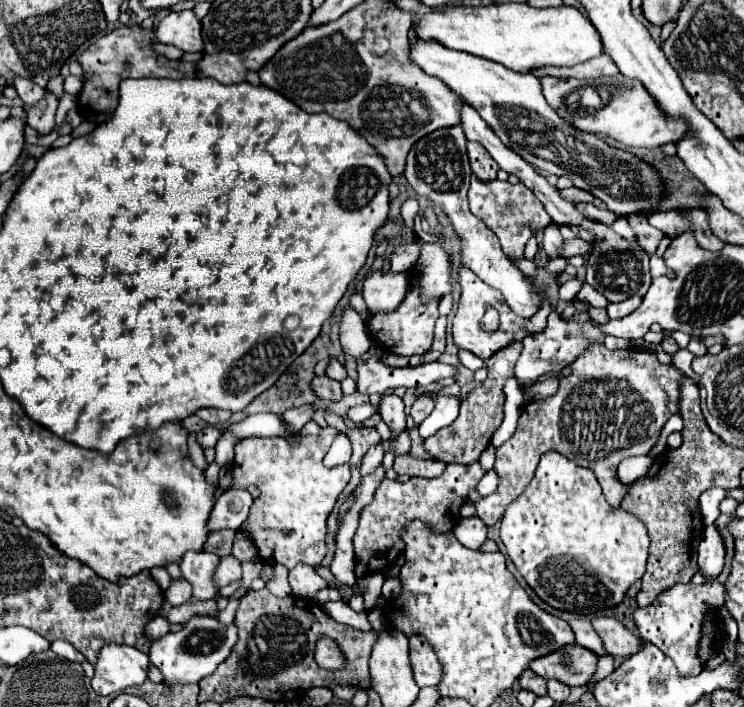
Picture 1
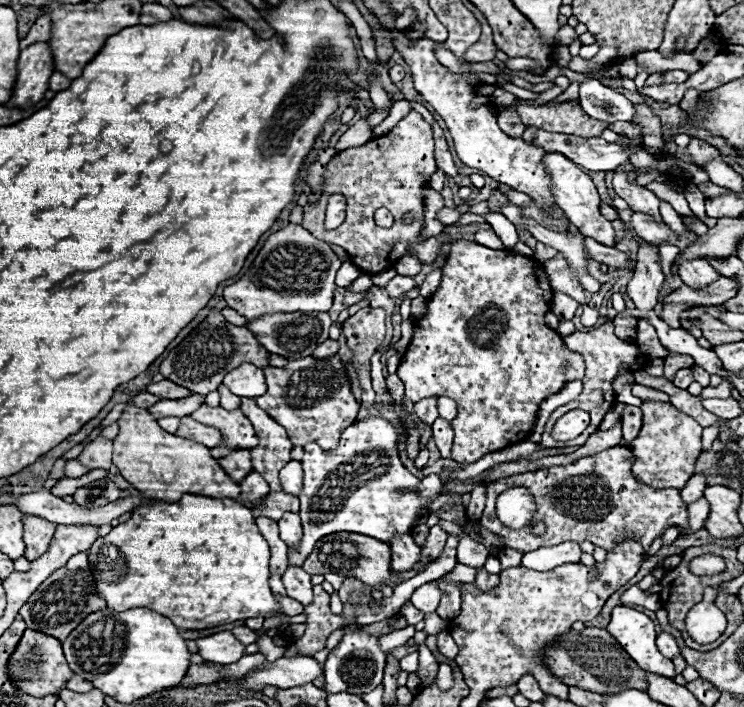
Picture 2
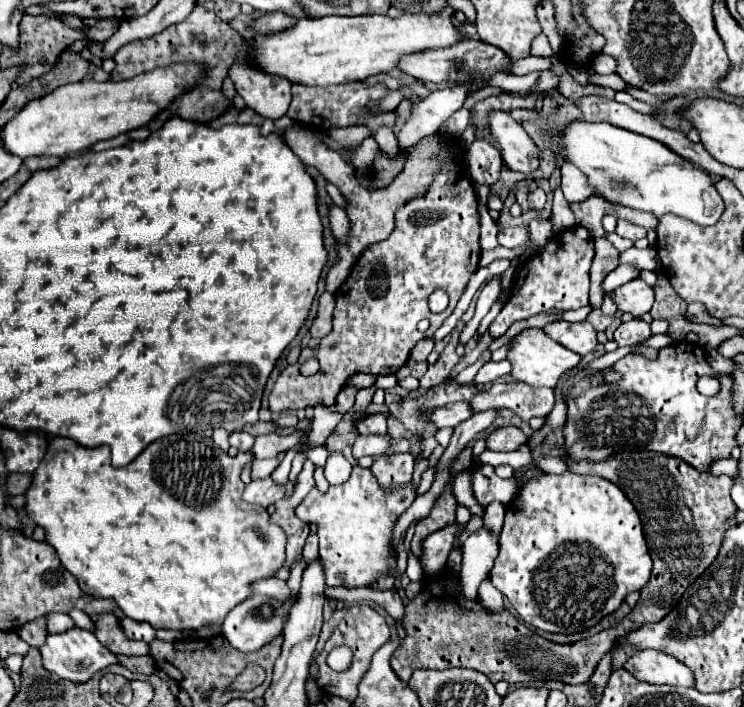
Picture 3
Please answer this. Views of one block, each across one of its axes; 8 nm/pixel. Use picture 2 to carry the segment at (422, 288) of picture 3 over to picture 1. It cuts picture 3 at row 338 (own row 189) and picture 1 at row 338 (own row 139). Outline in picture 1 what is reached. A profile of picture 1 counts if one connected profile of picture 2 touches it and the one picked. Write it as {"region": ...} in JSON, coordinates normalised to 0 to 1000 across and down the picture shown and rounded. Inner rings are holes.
{"region":[[[554,402],[551,413],[546,416],[543,427],[535,433],[532,441],[527,444],[505,444],[495,455],[495,467],[503,484],[513,487],[522,498],[538,501],[538,504],[556,504],[556,501],[570,501],[581,489],[581,467],[583,455],[589,450],[589,424],[581,424],[578,430],[567,430],[562,421],[562,413]]]}

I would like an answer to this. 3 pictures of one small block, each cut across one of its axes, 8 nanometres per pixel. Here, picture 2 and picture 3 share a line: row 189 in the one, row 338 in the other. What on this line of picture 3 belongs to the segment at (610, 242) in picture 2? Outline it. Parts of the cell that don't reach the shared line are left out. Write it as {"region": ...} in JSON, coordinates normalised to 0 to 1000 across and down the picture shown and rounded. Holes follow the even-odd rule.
{"region":[[[758,453],[739,455],[739,458],[734,458],[734,472],[742,481],[747,481],[750,487],[755,487],[758,492],[763,492],[780,504],[785,504],[801,492],[801,467],[788,453],[777,455],[777,458],[766,458]]]}

